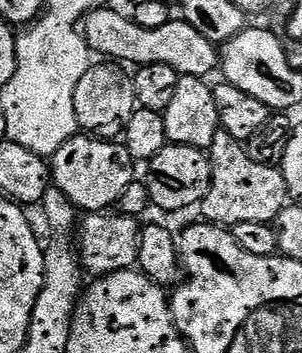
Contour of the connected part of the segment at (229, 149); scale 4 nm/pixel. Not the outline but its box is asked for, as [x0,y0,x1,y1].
[200,129,286,228]

